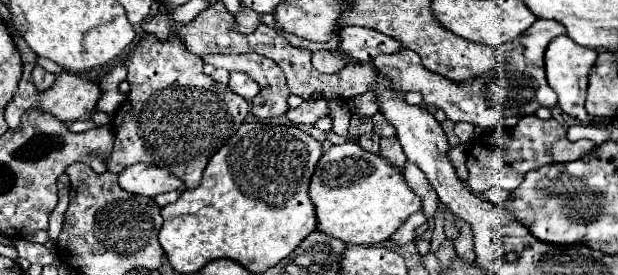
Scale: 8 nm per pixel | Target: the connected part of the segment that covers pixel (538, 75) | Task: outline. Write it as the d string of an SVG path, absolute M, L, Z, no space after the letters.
M536 20L532 24L532 28L528 28L528 32L522 34L522 38L520 38L520 52L514 52L514 40L508 42L508 44L502 44L500 48L496 48L496 54L498 54L500 62L506 66L504 68L504 82L506 84L500 82L500 68L498 70L492 70L490 74L484 74L484 76L476 78L472 84L450 82L444 76L432 74L430 70L426 70L420 64L420 56L414 50L406 50L406 48L402 48L400 52L394 52L394 54L380 54L374 62L376 62L376 68L380 68L384 74L388 74L392 78L392 84L398 90L404 90L404 92L416 90L416 92L420 92L424 96L424 102L426 104L432 104L432 106L436 106L440 110L444 110L448 120L452 120L452 122L470 122L470 124L480 126L480 128L492 128L492 126L500 124L502 118L506 118L506 116L500 116L500 110L502 110L502 114L506 112L506 114L512 114L512 116L516 116L516 114L528 116L528 114L534 114L542 106L550 108L550 106L554 106L558 102L556 92L546 82L546 74L544 74L544 52L546 52L546 46L550 44L550 40L554 40L554 38L558 38L562 34L564 34L564 26L560 22L556 22L556 20Z

